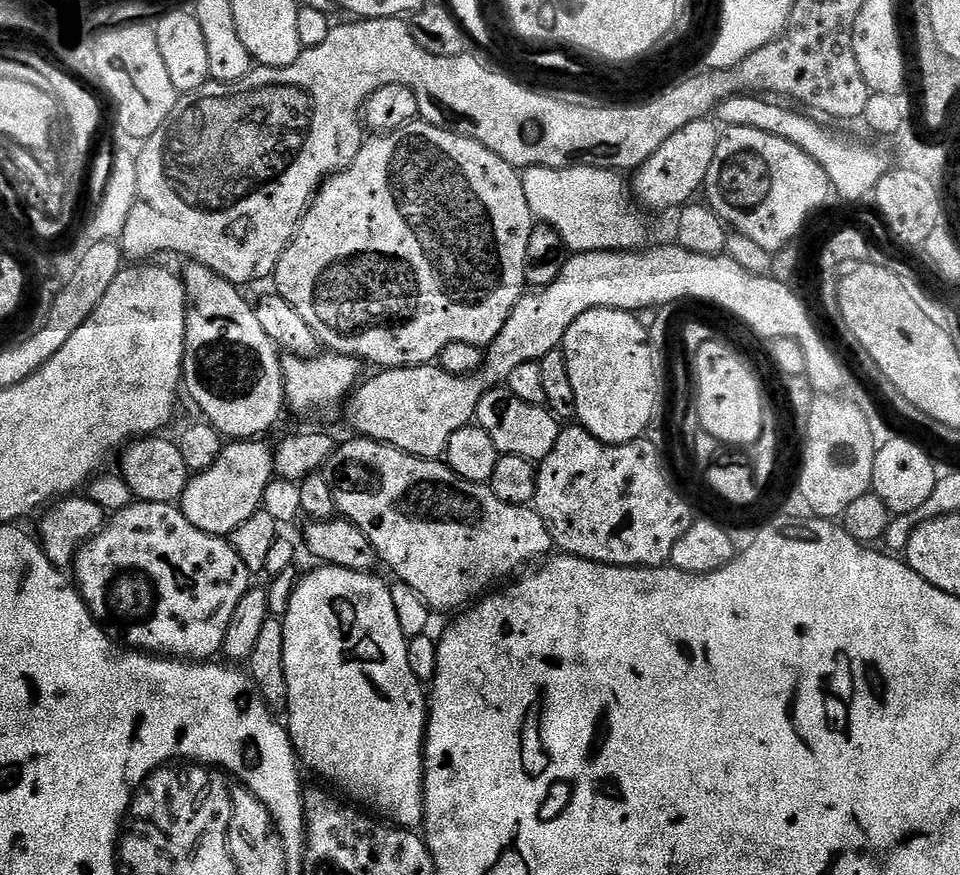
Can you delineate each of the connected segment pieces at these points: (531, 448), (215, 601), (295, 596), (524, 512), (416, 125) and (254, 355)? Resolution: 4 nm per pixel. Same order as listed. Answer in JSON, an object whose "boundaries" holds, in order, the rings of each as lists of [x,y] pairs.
{"boundaries":[[[[507,386],[491,388],[478,402],[475,423],[479,424],[486,434],[490,434],[496,449],[502,456],[517,456],[533,462],[539,462],[554,450],[554,442],[558,442],[561,421],[553,416],[543,404],[522,402]]],[[[133,502],[127,508],[113,511],[110,519],[105,523],[104,529],[82,545],[80,553],[74,561],[74,584],[80,597],[87,602],[88,609],[93,616],[109,629],[117,628],[124,635],[122,640],[127,647],[165,658],[179,658],[189,662],[208,662],[223,653],[226,626],[230,626],[230,618],[234,618],[234,610],[237,608],[238,602],[242,602],[242,594],[246,594],[248,589],[253,587],[254,576],[248,571],[246,562],[242,562],[242,558],[238,558],[238,554],[225,537],[206,534],[206,530],[198,530],[198,526],[194,526],[194,522],[190,522],[190,518],[186,518],[186,514],[182,514],[176,504]]],[[[333,564],[316,566],[313,572],[299,577],[296,589],[290,598],[290,606],[282,619],[284,622],[286,690],[288,691],[286,727],[292,738],[292,747],[295,748],[296,755],[302,761],[303,767],[307,771],[309,768],[310,771],[317,772],[322,779],[337,784],[345,792],[343,795],[349,801],[355,802],[365,809],[373,808],[373,810],[368,810],[375,813],[377,817],[383,818],[387,823],[397,828],[419,829],[424,823],[424,734],[428,730],[429,697],[426,695],[425,685],[420,682],[418,677],[414,676],[408,653],[409,637],[402,634],[398,613],[394,611],[391,587],[387,583],[384,585],[372,572],[346,570]]],[[[352,439],[356,440],[348,440],[345,444],[343,441],[336,447],[334,454],[324,463],[322,469],[322,475],[330,482],[330,490],[334,490],[337,513],[343,519],[349,520],[354,526],[358,526],[358,530],[362,530],[362,534],[366,534],[366,538],[370,538],[370,546],[374,546],[379,563],[381,565],[385,564],[396,575],[395,579],[399,583],[410,586],[410,590],[418,593],[433,613],[452,611],[452,613],[455,613],[457,610],[471,605],[473,601],[483,597],[493,587],[491,584],[495,580],[500,580],[503,576],[510,575],[511,572],[517,571],[516,573],[519,573],[521,571],[519,568],[523,564],[528,564],[531,560],[536,559],[536,561],[539,561],[553,551],[554,545],[550,534],[546,530],[546,522],[542,522],[542,518],[538,518],[535,507],[514,506],[510,502],[502,502],[502,498],[494,495],[488,484],[475,484],[469,480],[463,480],[461,476],[452,472],[447,463],[441,462],[439,459],[423,460],[420,456],[411,456],[409,452],[403,452],[389,444],[383,444],[380,440]]],[[[419,118],[411,120],[408,124],[403,124],[398,130],[381,132],[373,135],[371,138],[373,140],[366,141],[367,139],[365,139],[359,145],[361,148],[356,152],[356,161],[349,168],[348,165],[341,167],[336,175],[329,176],[321,184],[320,191],[313,197],[312,203],[308,205],[307,212],[304,213],[304,219],[300,227],[296,230],[296,236],[286,246],[286,250],[278,262],[274,273],[274,281],[276,280],[276,286],[274,286],[275,291],[302,316],[303,321],[310,326],[310,329],[317,336],[319,343],[325,349],[333,352],[341,352],[344,356],[355,356],[357,360],[363,362],[365,365],[377,364],[375,367],[380,370],[387,370],[389,368],[419,368],[422,364],[432,364],[433,362],[439,361],[442,350],[446,350],[446,346],[450,346],[450,342],[470,342],[470,346],[487,349],[488,345],[496,341],[498,334],[502,330],[502,326],[506,326],[506,318],[510,318],[514,306],[526,292],[526,281],[524,278],[524,271],[526,270],[526,246],[530,242],[530,234],[534,227],[534,221],[532,211],[530,210],[530,202],[526,202],[526,190],[522,190],[521,173],[510,162],[498,158],[498,154],[494,154],[494,150],[486,150],[486,146],[482,146],[482,142],[478,142],[469,136],[460,136],[456,132],[451,132],[448,128],[430,126],[425,120]]],[[[188,262],[182,271],[182,279],[184,281],[184,297],[188,300],[188,313],[186,314],[186,342],[184,343],[184,379],[182,381],[183,391],[189,396],[194,403],[200,407],[200,412],[205,421],[213,424],[219,430],[221,436],[231,438],[232,440],[250,440],[253,438],[263,437],[263,432],[268,432],[280,420],[280,411],[285,411],[286,401],[284,399],[284,375],[282,374],[281,349],[278,348],[270,338],[270,334],[266,334],[266,330],[262,330],[262,326],[258,323],[258,314],[255,307],[243,296],[241,289],[235,284],[231,284],[226,278],[222,278],[218,274],[214,274],[214,270],[210,270],[206,266],[197,262]]]]}

